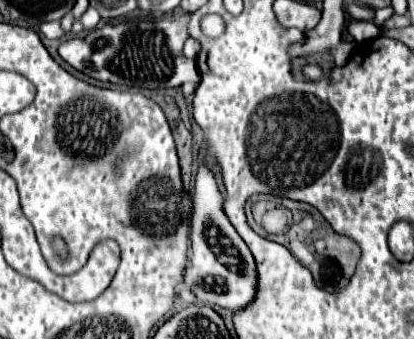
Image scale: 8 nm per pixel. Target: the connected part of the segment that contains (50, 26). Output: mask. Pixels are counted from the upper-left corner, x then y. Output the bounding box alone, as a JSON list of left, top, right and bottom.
[39,21,65,39]

